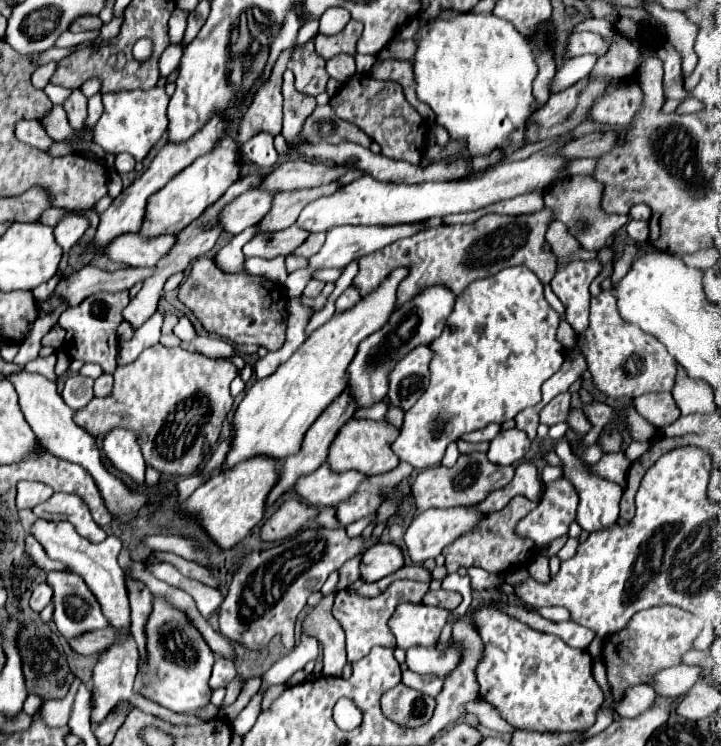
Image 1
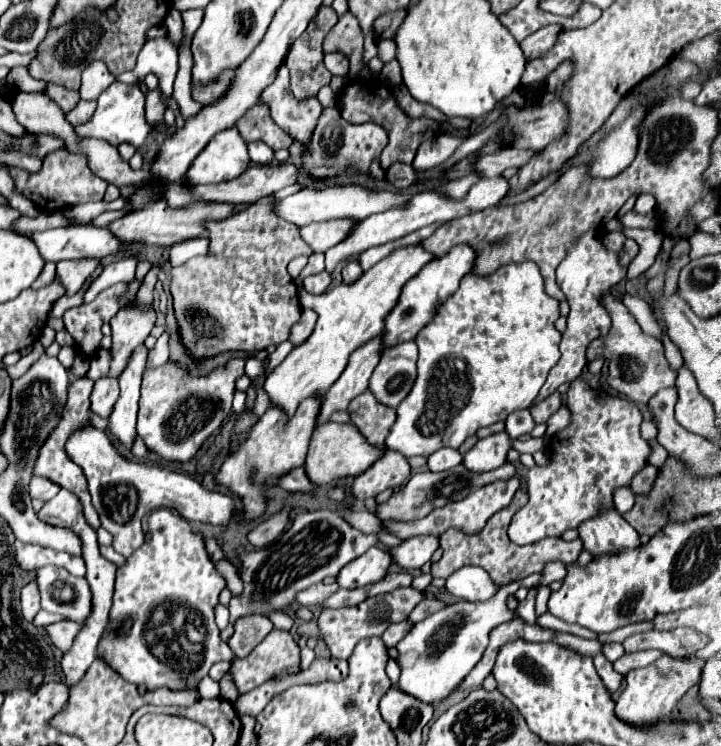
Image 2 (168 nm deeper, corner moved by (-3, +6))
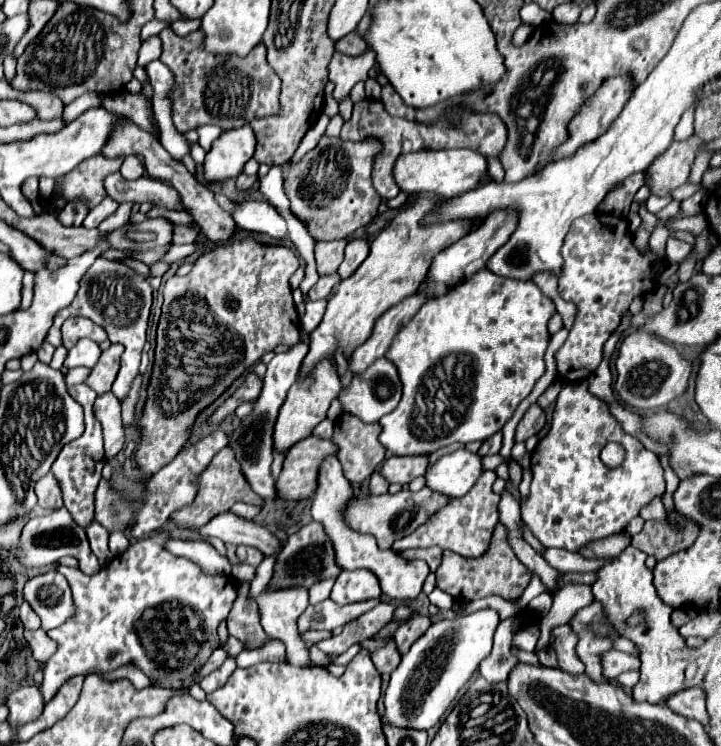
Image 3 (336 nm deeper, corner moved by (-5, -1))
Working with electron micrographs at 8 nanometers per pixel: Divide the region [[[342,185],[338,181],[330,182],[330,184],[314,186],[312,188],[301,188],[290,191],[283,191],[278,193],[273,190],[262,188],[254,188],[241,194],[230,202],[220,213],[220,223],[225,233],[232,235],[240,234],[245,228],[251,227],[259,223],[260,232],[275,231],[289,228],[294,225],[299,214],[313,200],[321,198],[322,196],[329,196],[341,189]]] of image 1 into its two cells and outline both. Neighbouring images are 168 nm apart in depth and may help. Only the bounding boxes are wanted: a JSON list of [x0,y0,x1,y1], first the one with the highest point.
[[260,181,341,232],[220,188,278,234]]

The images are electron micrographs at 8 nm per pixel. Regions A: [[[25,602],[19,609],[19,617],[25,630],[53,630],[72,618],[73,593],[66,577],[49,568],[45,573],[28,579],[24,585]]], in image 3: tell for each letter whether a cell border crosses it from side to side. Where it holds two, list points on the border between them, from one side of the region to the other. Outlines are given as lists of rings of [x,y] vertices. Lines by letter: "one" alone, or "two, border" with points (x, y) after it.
A: two, border (25, 602), (40, 619), (41, 627)

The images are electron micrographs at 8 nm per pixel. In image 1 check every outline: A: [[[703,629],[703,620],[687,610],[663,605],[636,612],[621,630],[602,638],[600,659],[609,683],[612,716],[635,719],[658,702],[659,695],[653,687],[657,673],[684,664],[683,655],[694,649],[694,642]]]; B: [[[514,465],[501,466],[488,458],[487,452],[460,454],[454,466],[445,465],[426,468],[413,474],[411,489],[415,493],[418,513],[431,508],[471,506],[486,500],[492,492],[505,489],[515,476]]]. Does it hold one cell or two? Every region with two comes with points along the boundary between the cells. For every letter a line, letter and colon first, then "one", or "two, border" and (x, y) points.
A: two, border (652, 686), (640, 684), (630, 688), (618, 704), (618, 716)
B: one

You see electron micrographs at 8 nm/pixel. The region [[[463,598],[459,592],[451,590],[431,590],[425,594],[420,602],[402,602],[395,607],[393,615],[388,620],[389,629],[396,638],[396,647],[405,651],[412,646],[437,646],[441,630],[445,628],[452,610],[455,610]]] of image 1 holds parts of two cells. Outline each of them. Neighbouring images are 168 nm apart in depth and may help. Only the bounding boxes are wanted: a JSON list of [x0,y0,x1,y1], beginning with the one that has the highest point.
[[422,587,462,611],[388,602,453,651]]

